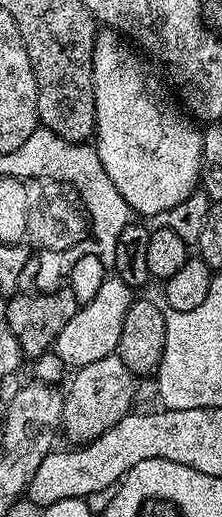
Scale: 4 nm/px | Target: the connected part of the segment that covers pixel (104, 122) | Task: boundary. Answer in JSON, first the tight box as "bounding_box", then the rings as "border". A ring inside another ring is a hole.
{"bounding_box":[92,28,203,215],"border":[[[104,28],[96,35],[96,44],[92,63],[94,64],[94,100],[96,101],[96,132],[94,135],[94,149],[100,158],[99,169],[104,170],[110,180],[113,181],[115,188],[122,194],[123,200],[132,212],[140,214],[160,214],[167,215],[170,208],[174,208],[174,204],[178,204],[181,200],[186,200],[186,196],[197,193],[198,183],[201,181],[201,156],[203,148],[203,140],[201,131],[198,129],[197,123],[193,121],[187,113],[180,114],[164,114],[164,110],[160,106],[156,106],[156,94],[152,90],[148,90],[148,70],[144,66],[140,66],[140,62],[136,58],[132,58],[132,54],[128,50],[124,50],[126,45],[125,39],[121,37],[117,31],[111,28]]]}

